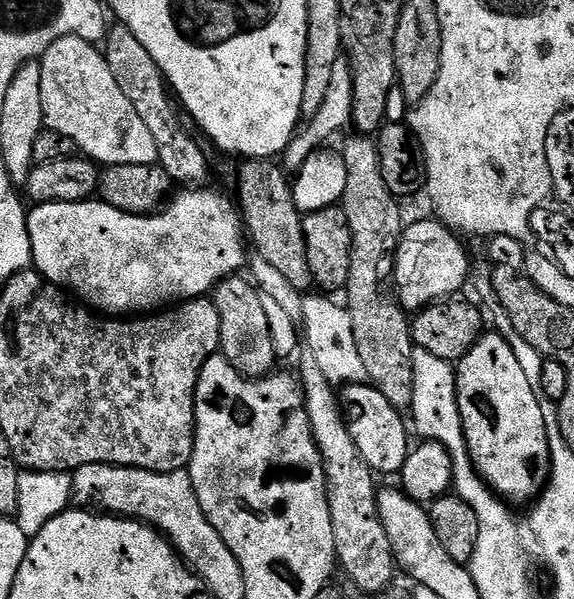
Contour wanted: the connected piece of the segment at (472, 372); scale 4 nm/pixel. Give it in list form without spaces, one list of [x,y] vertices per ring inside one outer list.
[[[482,334],[475,346],[456,364],[455,370],[459,417],[462,418],[465,443],[469,446],[474,467],[500,498],[513,505],[532,504],[545,490],[549,468],[553,465],[549,456],[549,426],[543,417],[542,400],[531,381],[527,381],[519,357],[515,357],[513,352],[512,342],[501,335]]]

